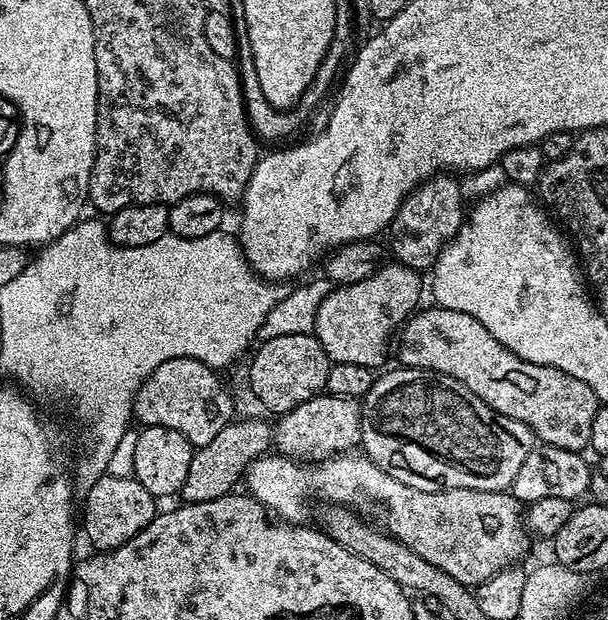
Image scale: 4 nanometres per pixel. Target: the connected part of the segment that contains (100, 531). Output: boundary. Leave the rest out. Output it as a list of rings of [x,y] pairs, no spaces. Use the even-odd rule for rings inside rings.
[[[105,474],[99,480],[94,481],[87,489],[88,497],[84,500],[84,528],[82,524],[82,532],[88,535],[89,542],[93,544],[93,549],[96,550],[111,550],[122,546],[127,540],[134,538],[134,534],[138,534],[158,515],[157,497],[151,496],[131,475],[112,475]]]

